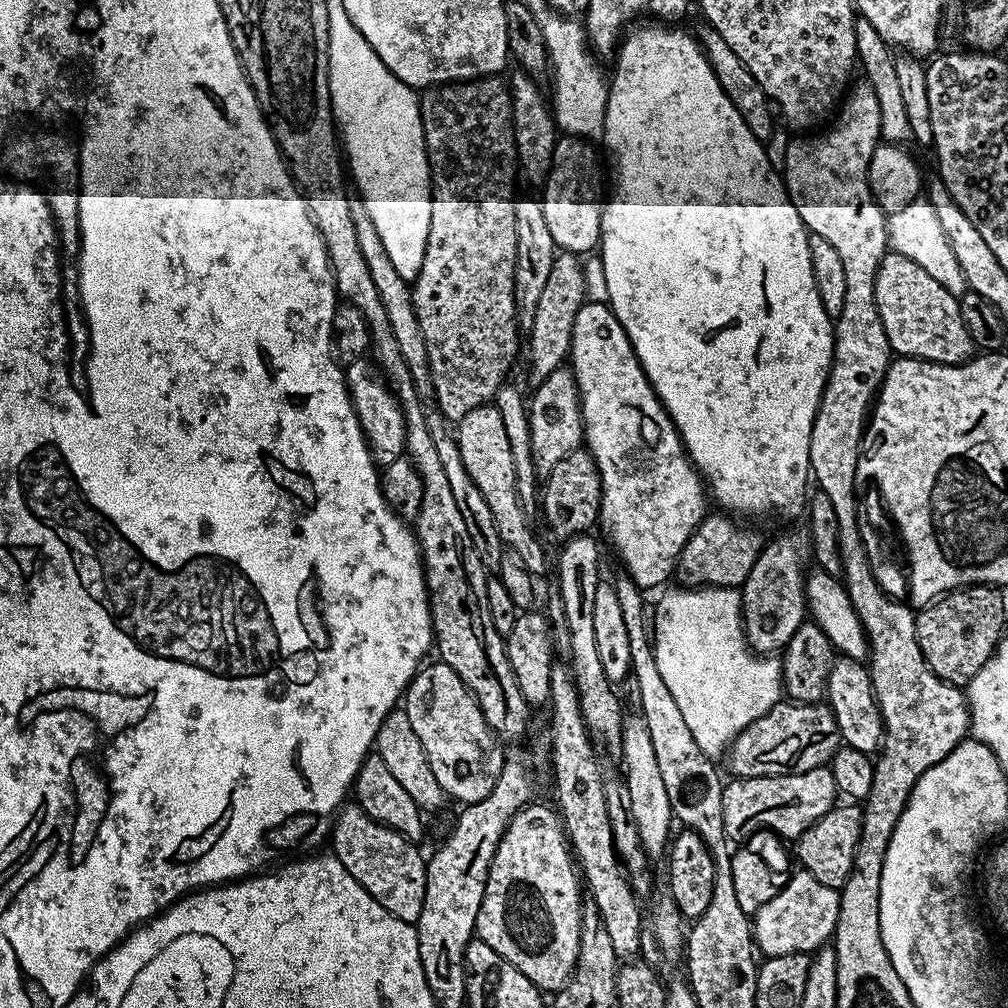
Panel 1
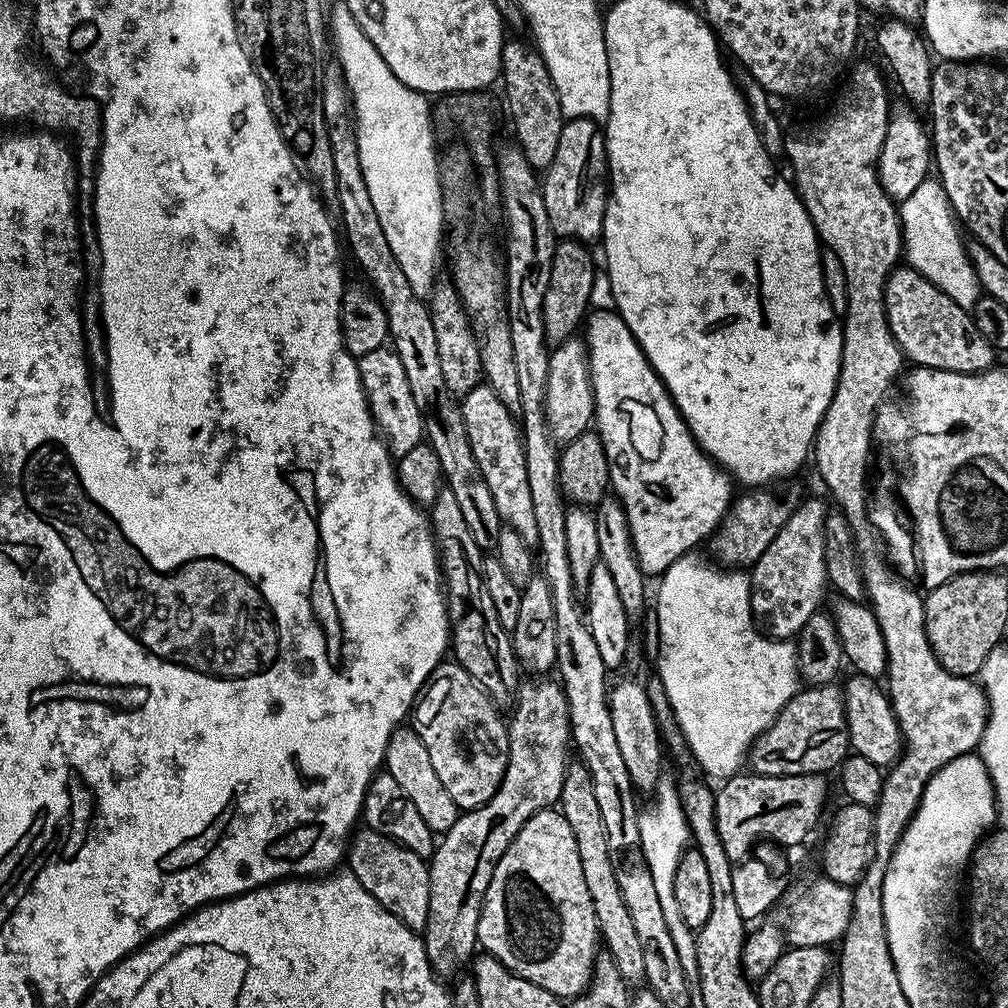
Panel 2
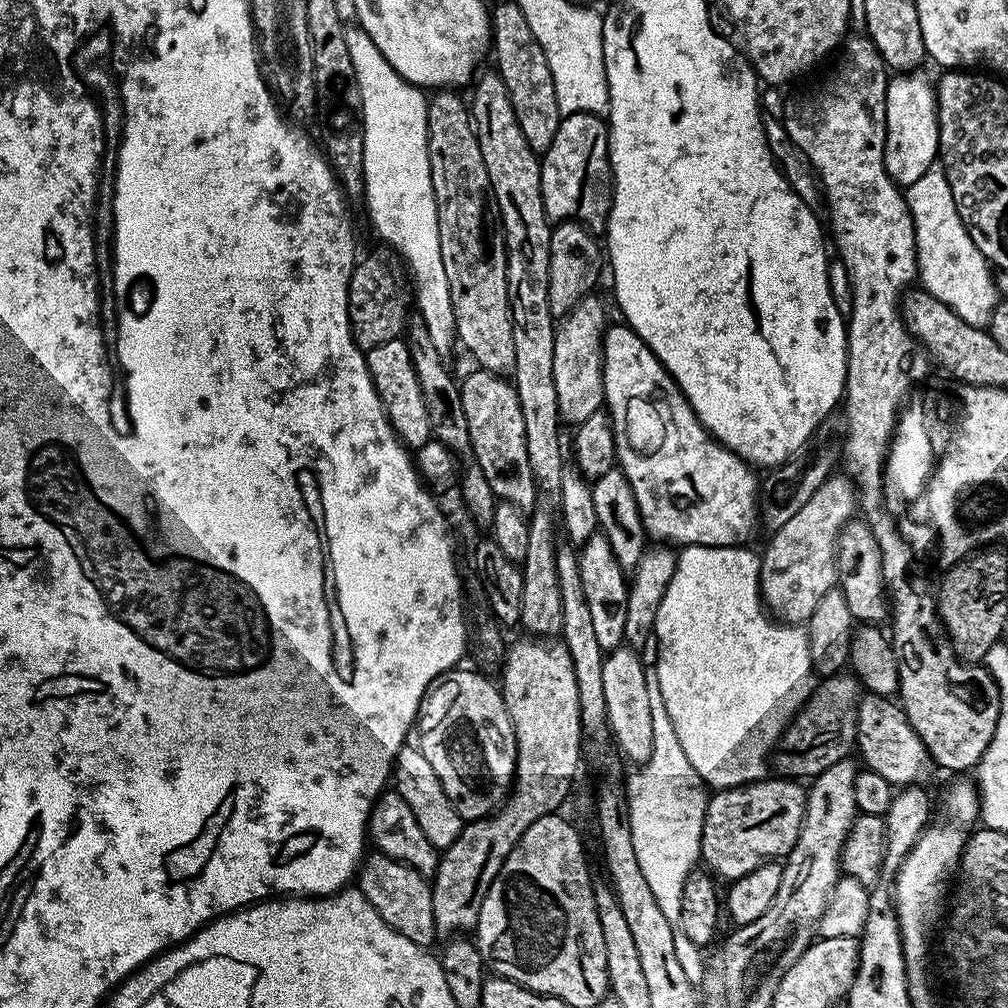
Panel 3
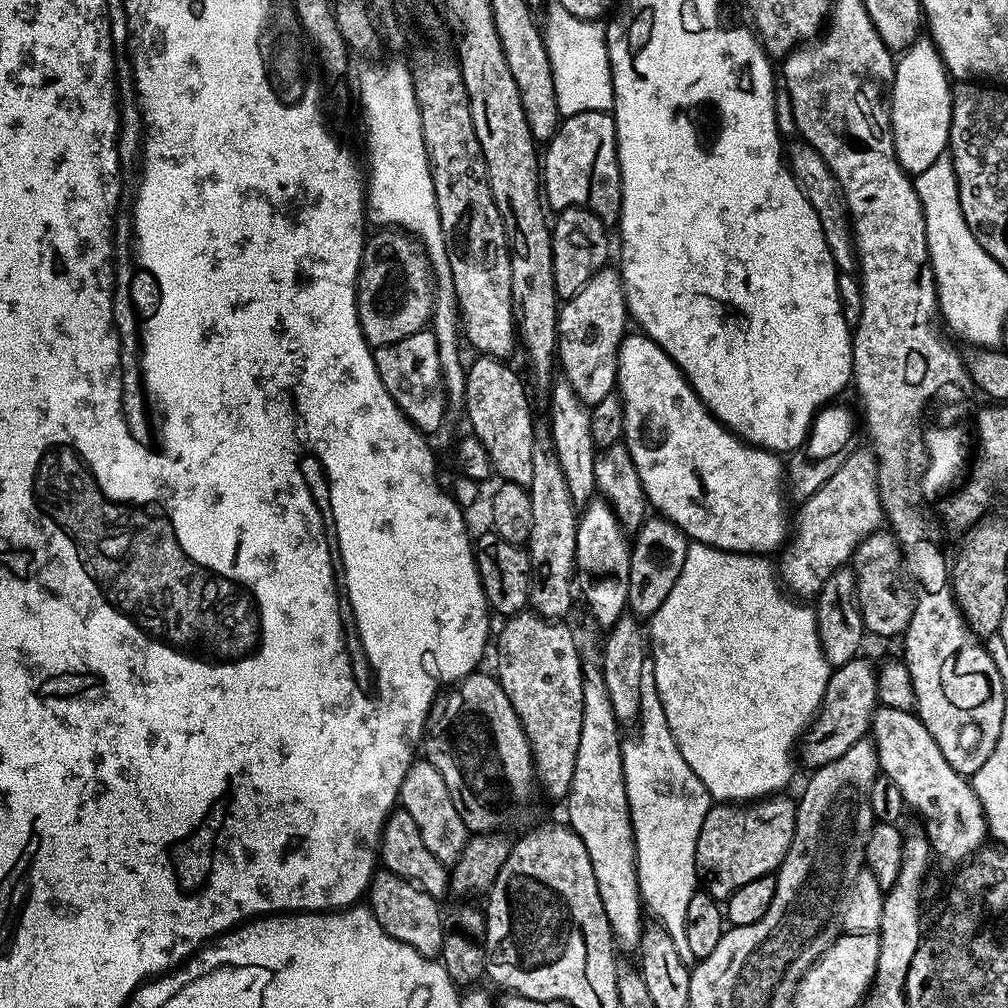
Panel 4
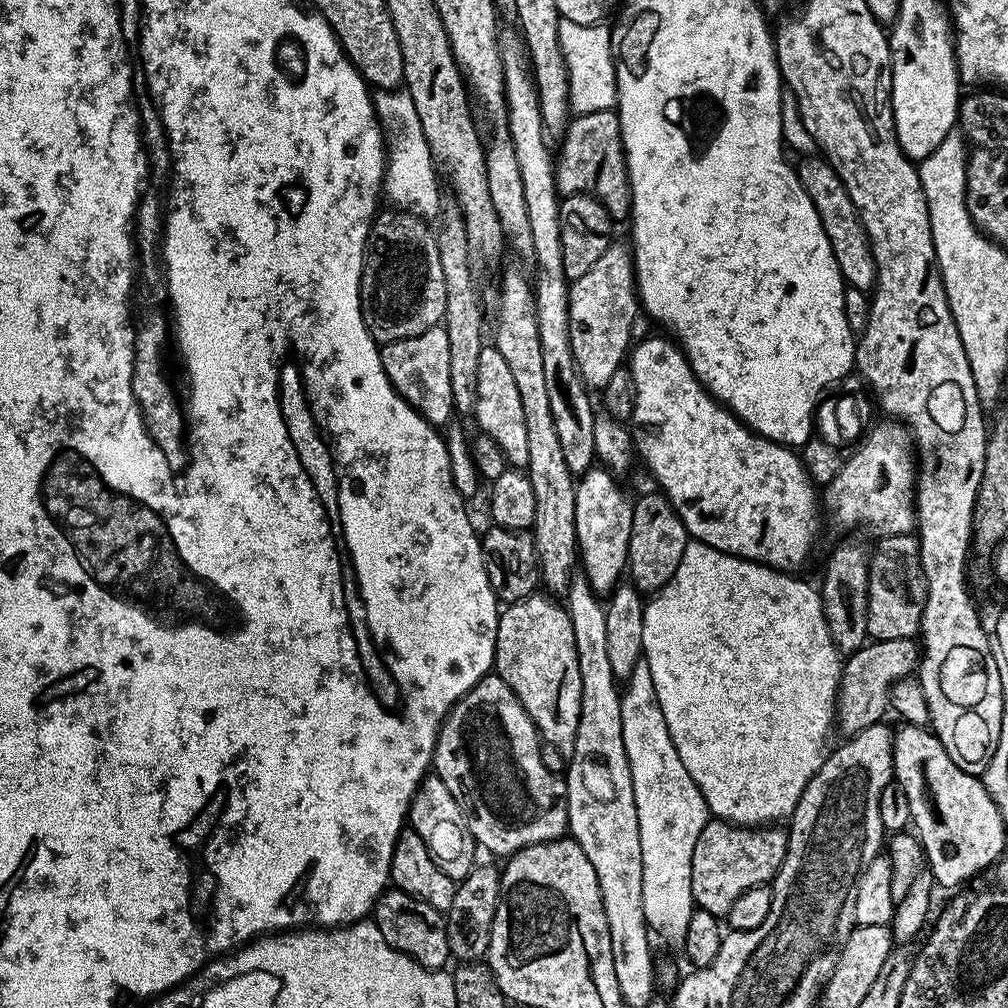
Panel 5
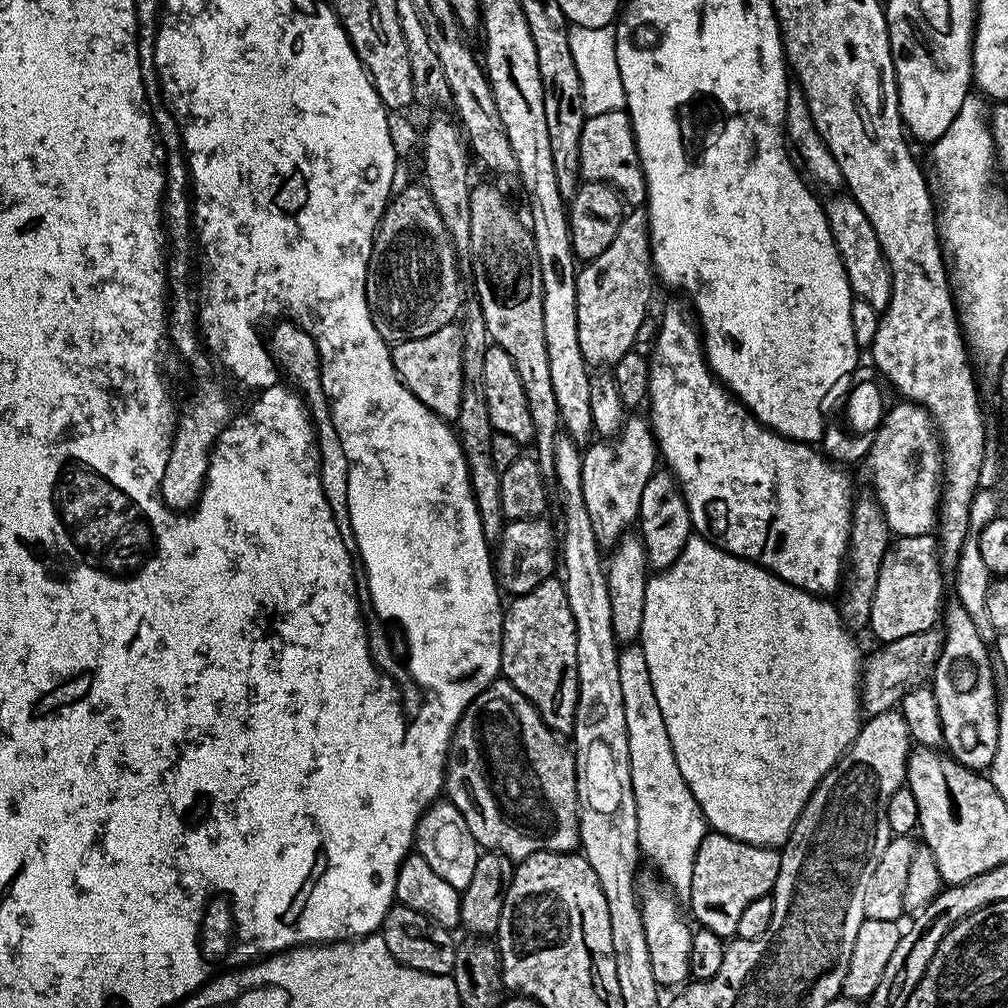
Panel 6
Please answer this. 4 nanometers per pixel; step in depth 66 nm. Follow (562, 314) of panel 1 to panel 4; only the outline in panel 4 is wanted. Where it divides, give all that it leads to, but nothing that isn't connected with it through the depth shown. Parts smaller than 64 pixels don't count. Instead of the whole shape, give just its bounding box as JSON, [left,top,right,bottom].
[550,208,609,298]

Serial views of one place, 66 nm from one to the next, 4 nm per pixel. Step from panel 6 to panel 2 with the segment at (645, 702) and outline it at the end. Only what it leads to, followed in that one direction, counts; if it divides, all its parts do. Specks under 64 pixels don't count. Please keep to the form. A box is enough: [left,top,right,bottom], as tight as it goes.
[640,779,700,990]

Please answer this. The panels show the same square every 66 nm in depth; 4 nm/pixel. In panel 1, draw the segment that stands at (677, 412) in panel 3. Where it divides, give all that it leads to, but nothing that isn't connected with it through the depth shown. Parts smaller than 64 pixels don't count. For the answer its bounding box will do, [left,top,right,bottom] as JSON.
[570,302,709,590]

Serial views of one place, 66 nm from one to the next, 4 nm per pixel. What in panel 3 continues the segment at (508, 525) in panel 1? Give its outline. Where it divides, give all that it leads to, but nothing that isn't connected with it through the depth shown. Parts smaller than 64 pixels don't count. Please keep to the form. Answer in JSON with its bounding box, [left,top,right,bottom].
[459,371,538,514]

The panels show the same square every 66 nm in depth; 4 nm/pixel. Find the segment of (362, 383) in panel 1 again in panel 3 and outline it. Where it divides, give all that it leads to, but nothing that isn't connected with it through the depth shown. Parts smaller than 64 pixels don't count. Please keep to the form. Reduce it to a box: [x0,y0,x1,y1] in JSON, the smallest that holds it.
[366,339,433,450]

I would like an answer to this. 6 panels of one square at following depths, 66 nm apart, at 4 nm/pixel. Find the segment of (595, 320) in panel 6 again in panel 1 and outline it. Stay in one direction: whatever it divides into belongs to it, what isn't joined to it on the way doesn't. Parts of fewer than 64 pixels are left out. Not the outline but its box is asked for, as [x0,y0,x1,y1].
[527,366,584,474]

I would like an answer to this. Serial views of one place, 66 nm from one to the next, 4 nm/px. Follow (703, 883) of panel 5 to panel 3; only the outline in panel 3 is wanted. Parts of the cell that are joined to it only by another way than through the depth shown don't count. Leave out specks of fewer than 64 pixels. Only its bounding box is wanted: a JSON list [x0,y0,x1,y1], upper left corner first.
[700,778,808,878]

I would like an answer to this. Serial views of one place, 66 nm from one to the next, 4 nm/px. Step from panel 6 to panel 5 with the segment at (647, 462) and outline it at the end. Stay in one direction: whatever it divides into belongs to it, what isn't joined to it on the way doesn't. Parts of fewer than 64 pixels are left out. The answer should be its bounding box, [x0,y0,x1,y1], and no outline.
[574,466,633,594]

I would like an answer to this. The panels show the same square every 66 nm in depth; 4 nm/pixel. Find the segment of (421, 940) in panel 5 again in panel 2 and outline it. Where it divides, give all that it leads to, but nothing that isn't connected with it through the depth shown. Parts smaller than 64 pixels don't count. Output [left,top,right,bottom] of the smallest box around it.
[346,826,430,934]

